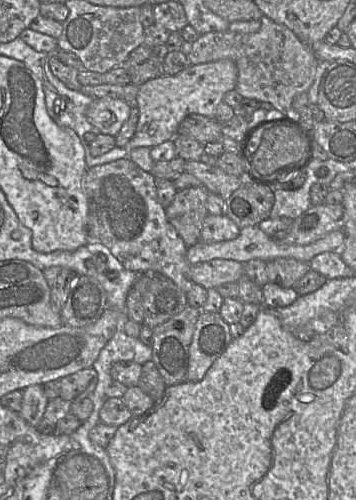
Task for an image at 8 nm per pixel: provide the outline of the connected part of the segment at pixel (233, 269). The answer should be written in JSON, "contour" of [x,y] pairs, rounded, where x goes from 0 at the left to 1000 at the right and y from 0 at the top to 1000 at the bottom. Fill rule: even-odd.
{"contour":[[[607,516],[539,532],[537,554],[548,568],[576,578],[663,564],[688,550],[685,528],[649,518]]]}

